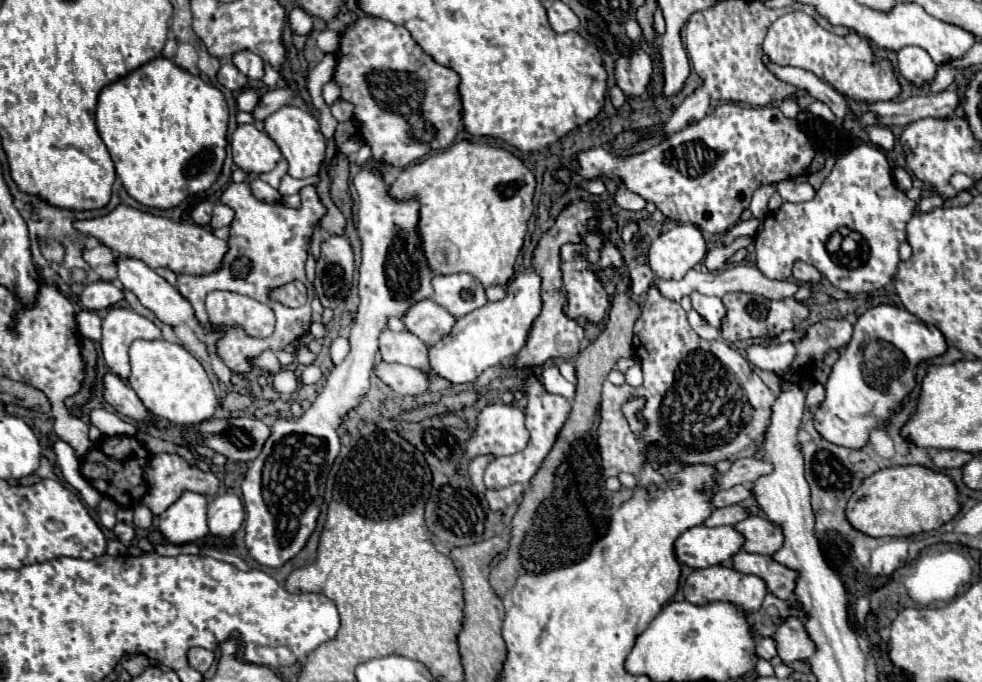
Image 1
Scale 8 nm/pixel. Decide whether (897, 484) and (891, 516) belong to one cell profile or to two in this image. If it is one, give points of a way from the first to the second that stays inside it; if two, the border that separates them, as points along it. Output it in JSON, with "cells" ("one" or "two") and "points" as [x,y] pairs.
{"cells":"one","points":[[895,500]]}

